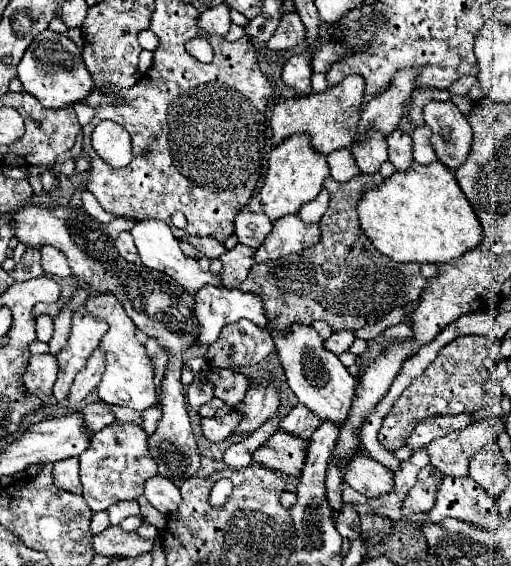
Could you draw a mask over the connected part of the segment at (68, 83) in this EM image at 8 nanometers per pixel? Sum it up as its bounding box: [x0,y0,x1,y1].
[17,29,93,109]

